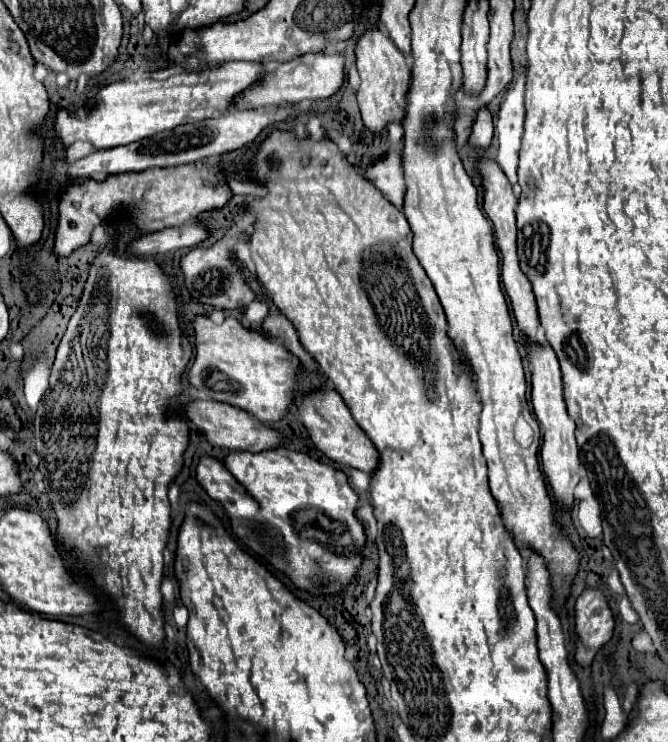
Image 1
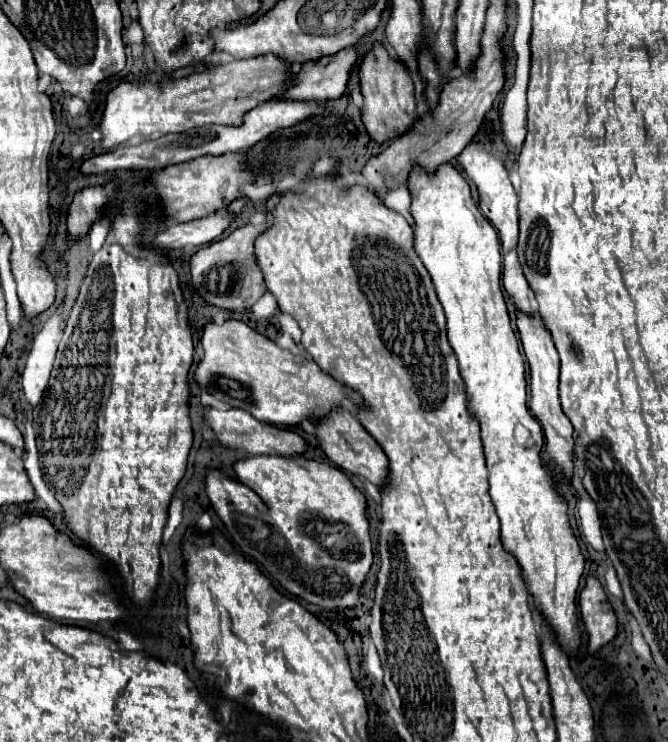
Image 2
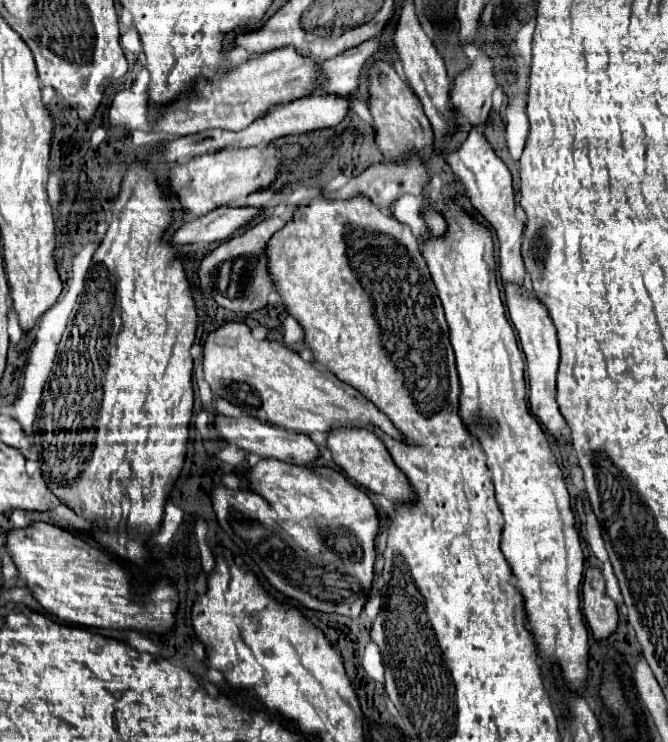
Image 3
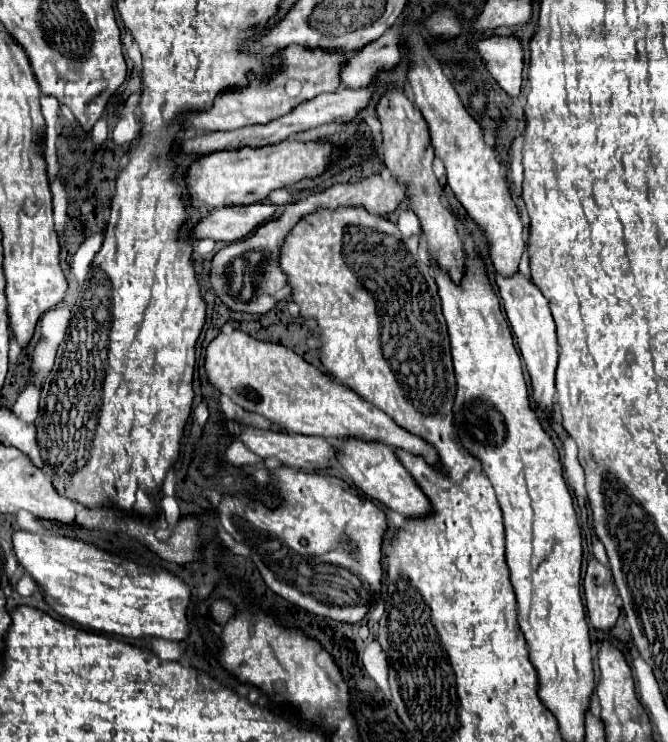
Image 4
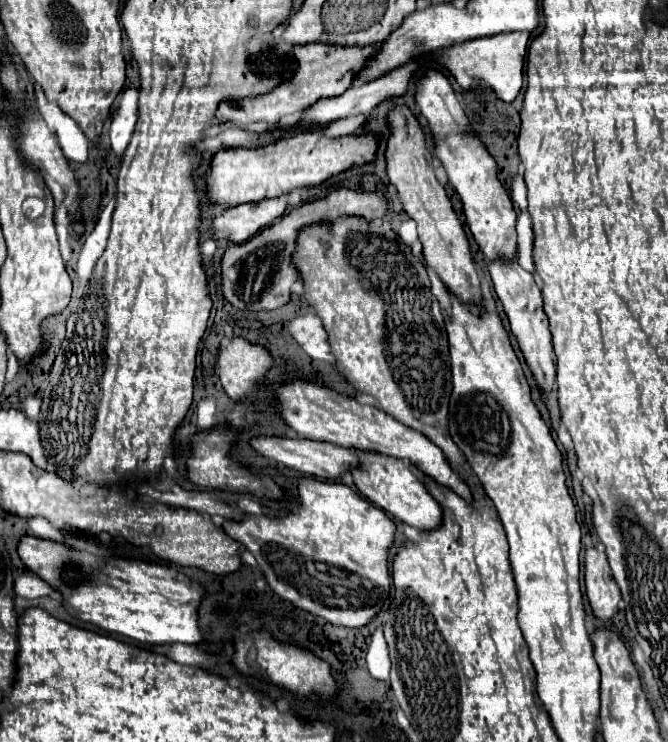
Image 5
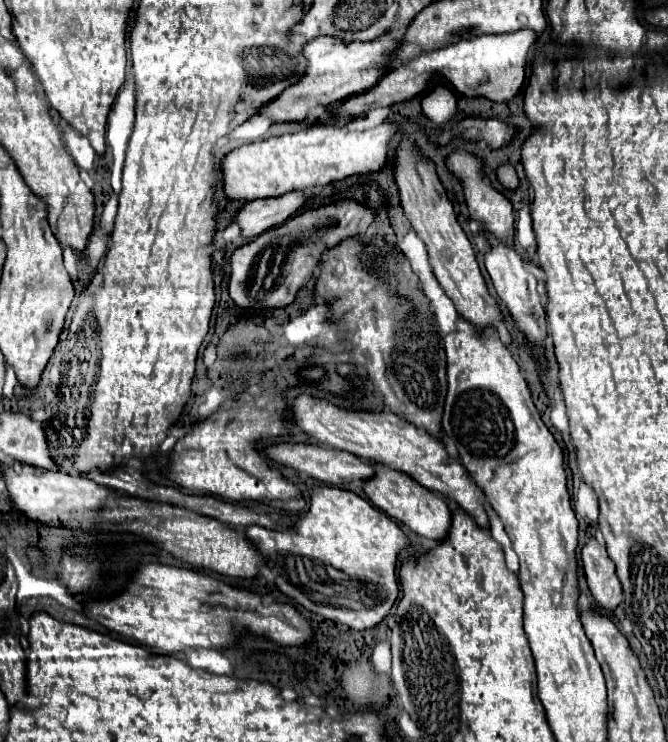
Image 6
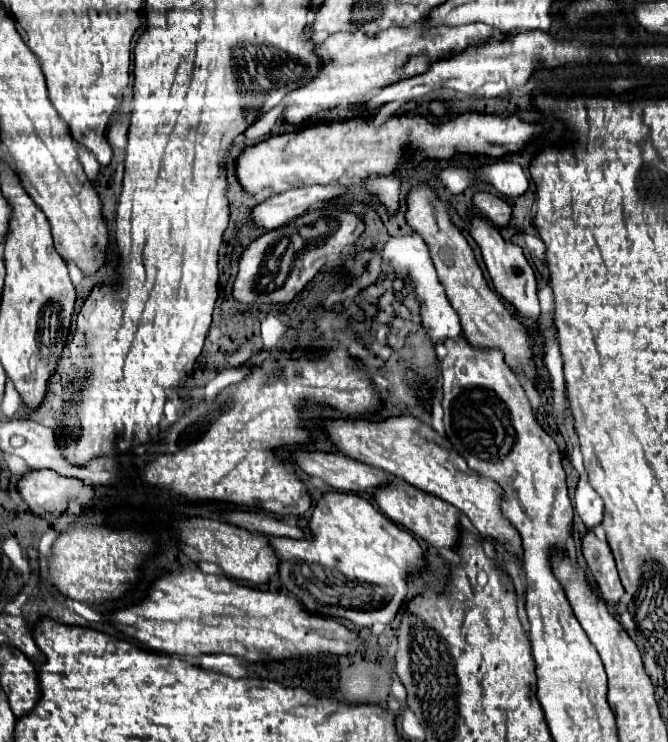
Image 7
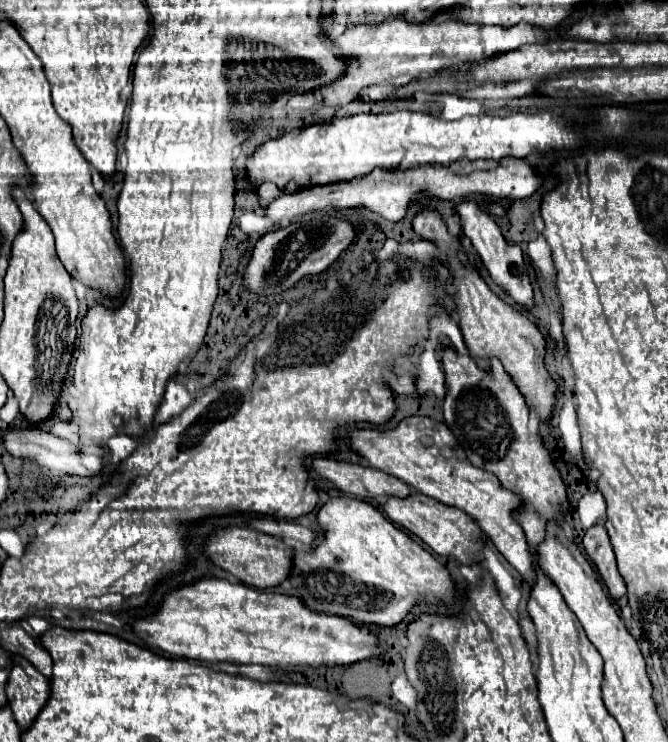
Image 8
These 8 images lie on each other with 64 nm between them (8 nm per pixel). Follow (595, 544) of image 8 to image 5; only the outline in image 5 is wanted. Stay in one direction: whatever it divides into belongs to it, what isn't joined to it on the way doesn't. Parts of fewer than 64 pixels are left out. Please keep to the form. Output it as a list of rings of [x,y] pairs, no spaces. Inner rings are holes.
[[[596,548],[586,550],[586,596],[598,620],[612,620],[618,614],[620,590],[612,578],[606,554]]]

